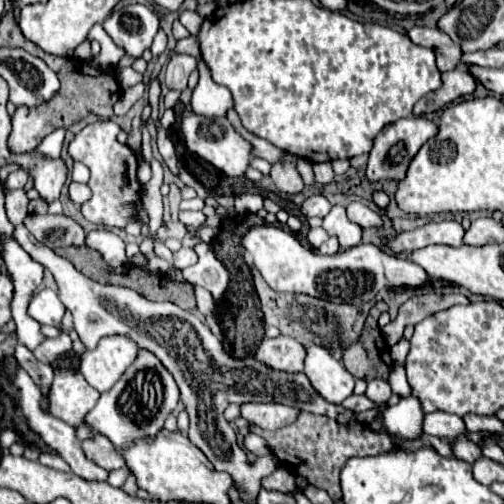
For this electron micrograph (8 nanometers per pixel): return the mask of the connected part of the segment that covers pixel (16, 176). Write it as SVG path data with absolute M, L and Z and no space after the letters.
M23 169L13 171L13 173L9 173L9 177L7 177L7 187L11 187L11 189L23 189L25 183L27 183L27 179L29 179L27 171L23 171Z

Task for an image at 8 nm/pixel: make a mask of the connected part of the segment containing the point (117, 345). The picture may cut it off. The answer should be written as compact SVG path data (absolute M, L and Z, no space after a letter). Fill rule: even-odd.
M123 335L103 337L95 351L81 357L81 373L85 381L99 393L109 391L125 369L137 359L137 347Z

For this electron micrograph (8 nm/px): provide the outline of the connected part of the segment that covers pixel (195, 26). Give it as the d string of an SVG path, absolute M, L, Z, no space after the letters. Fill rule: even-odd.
M183 11L183 13L179 15L179 21L183 23L183 27L189 29L191 35L197 35L197 33L199 33L199 27L201 27L201 23L203 23L203 17L197 15L197 13L191 13L191 11Z

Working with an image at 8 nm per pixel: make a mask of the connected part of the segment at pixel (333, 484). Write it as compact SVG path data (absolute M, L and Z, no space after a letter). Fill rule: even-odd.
M301 411L299 419L295 423L291 423L283 429L277 429L277 431L265 431L255 425L249 425L249 429L267 441L267 445L271 447L271 453L277 457L277 461L281 465L285 465L295 477L307 479L309 485L327 491L333 501L341 499L339 473L345 467L347 459L381 455L381 453L389 453L393 449L389 435L373 433L369 429L369 425L365 425L365 423L355 423L353 427L343 427L343 425L327 419L325 415L313 415L307 411Z

